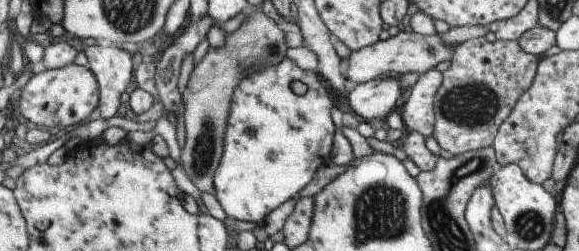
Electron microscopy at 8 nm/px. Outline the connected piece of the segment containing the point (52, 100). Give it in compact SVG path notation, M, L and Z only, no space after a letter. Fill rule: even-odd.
M75 63L66 64L61 69L47 69L34 75L23 89L18 100L23 116L37 124L37 128L48 126L73 126L89 118L89 114L99 106L100 90L95 75L87 68Z

